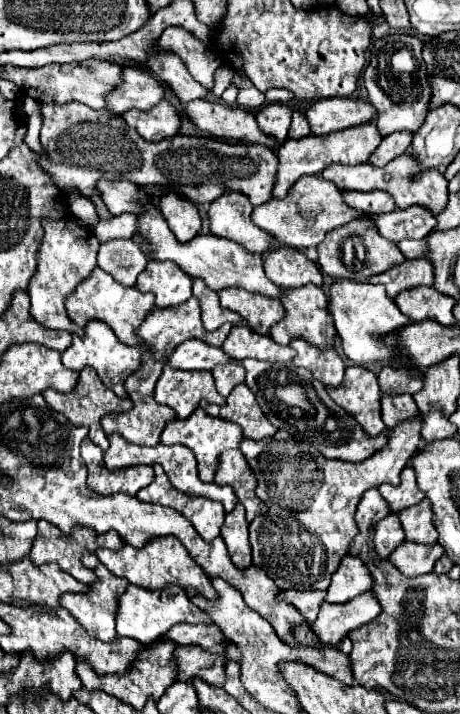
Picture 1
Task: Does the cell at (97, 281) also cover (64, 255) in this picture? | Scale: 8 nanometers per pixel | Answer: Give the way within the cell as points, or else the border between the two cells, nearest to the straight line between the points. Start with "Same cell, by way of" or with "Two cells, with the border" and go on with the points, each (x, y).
Two cells, with the border (83, 327), (74, 324), (68, 318), (65, 303), (68, 296), (75, 290), (75, 287), (82, 280), (86, 280), (97, 265)

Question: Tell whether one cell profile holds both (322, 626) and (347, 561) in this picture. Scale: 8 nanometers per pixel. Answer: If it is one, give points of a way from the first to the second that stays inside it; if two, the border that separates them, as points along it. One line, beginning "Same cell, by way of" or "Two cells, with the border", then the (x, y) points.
Two cells, with the border (325, 601), (329, 603), (344, 603), (364, 592), (371, 591)

